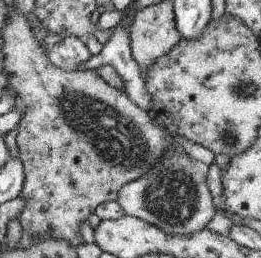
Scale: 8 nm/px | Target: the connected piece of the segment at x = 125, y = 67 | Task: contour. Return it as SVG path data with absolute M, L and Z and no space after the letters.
M116 25L112 29L110 39L102 45L98 55L91 55L88 63L82 63L78 70L95 70L102 65L110 65L122 81L126 97L148 112L149 95L144 89L144 80L137 63L132 59L129 48L127 27Z

